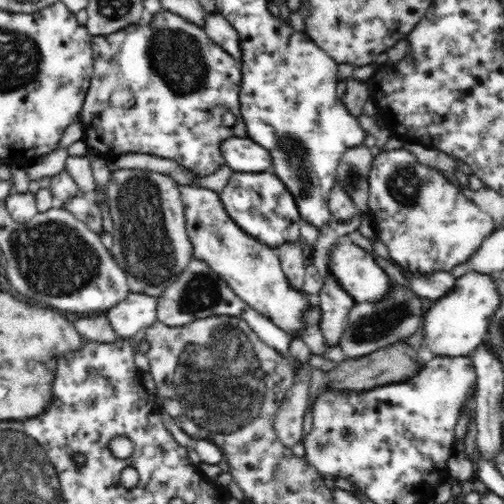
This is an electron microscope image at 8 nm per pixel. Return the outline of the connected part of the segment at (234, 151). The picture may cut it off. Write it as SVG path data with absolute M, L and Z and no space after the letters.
M250 137L226 138L220 144L226 165L236 172L266 172L272 166L272 157L264 147Z

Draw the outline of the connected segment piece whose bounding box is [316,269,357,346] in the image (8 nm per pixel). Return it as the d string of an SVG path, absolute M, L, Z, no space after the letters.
M329 269L324 286L316 299L322 310L320 330L325 342L328 346L339 345L344 330L348 328L348 314L357 303L339 285Z

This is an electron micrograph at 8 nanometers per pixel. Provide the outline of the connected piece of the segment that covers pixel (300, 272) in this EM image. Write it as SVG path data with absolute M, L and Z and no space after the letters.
M299 240L296 242L286 242L277 249L279 261L289 285L294 290L303 290L304 278L306 274L306 264L304 264L304 248Z

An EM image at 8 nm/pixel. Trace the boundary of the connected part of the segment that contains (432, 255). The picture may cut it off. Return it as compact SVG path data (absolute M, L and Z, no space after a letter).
M383 149L373 158L368 178L368 206L379 240L388 248L392 261L412 275L427 275L452 270L457 264L469 261L481 247L482 241L494 231L494 220L458 187L450 183L438 169L420 164L407 150Z

